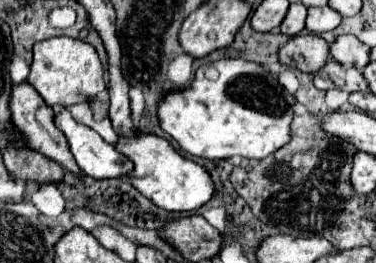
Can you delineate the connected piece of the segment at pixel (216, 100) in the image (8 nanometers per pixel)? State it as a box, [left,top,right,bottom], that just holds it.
[158,59,294,159]

